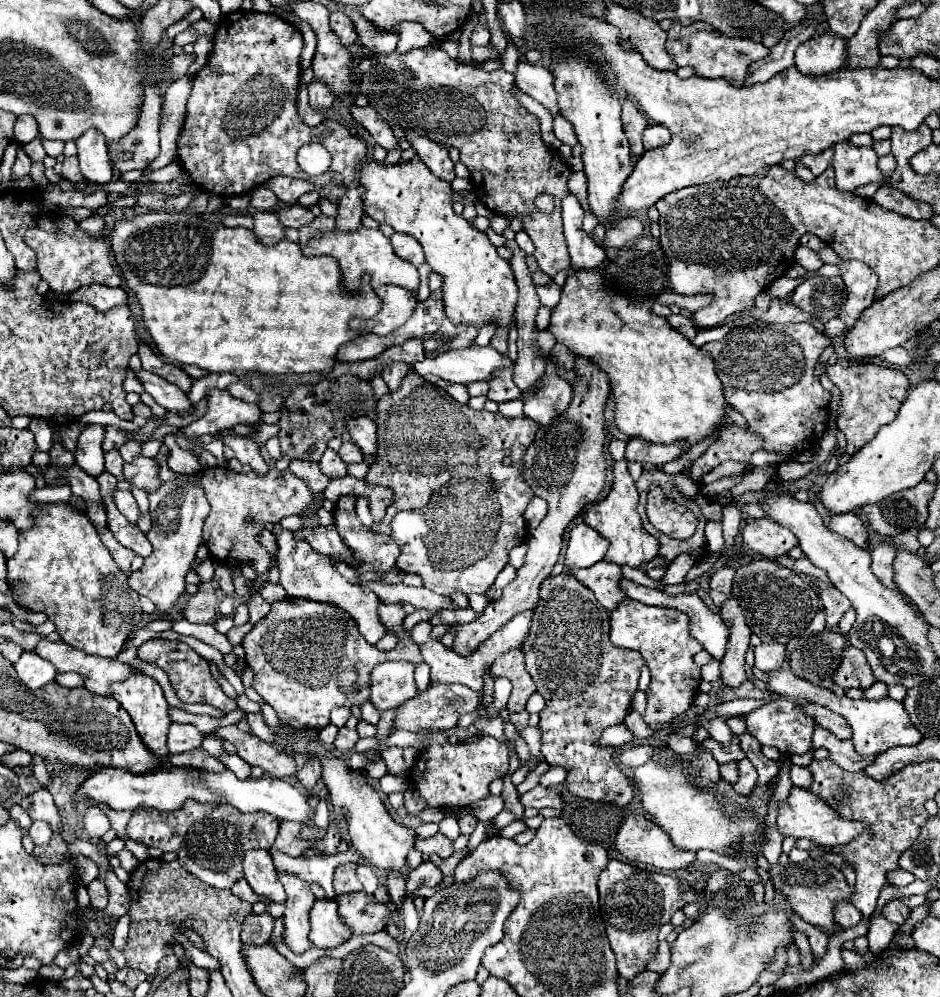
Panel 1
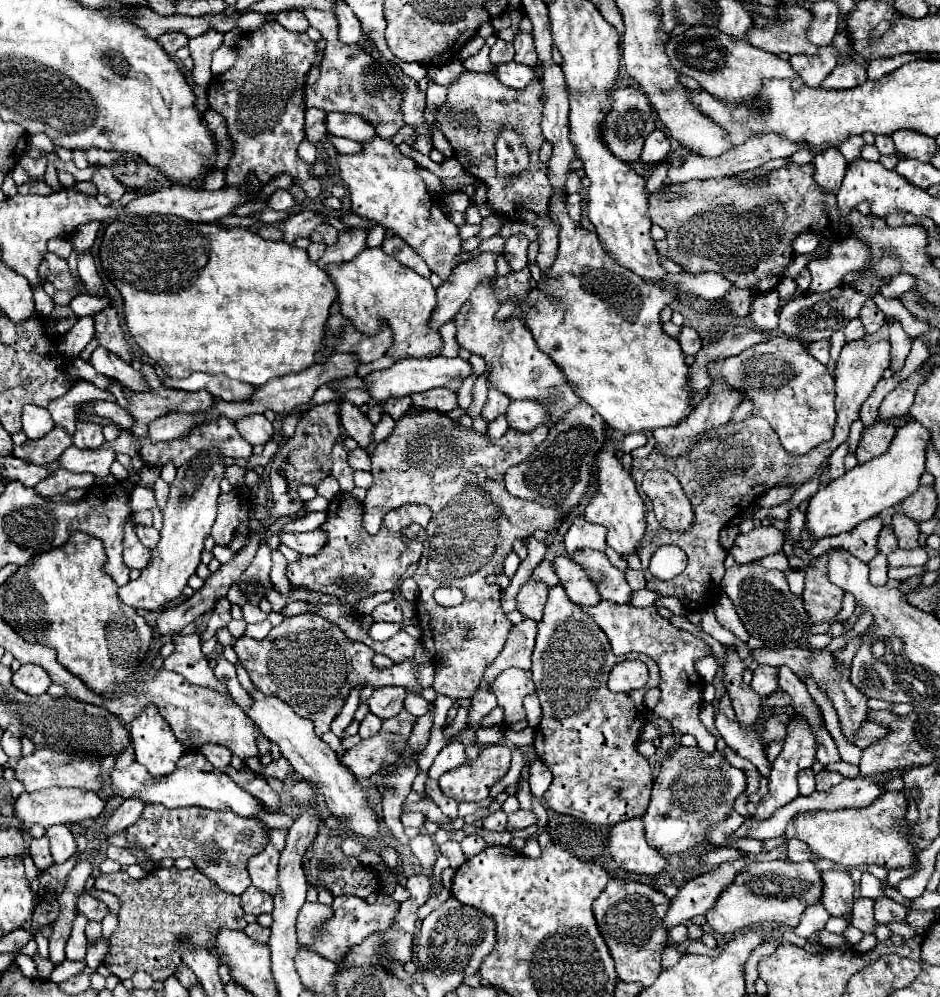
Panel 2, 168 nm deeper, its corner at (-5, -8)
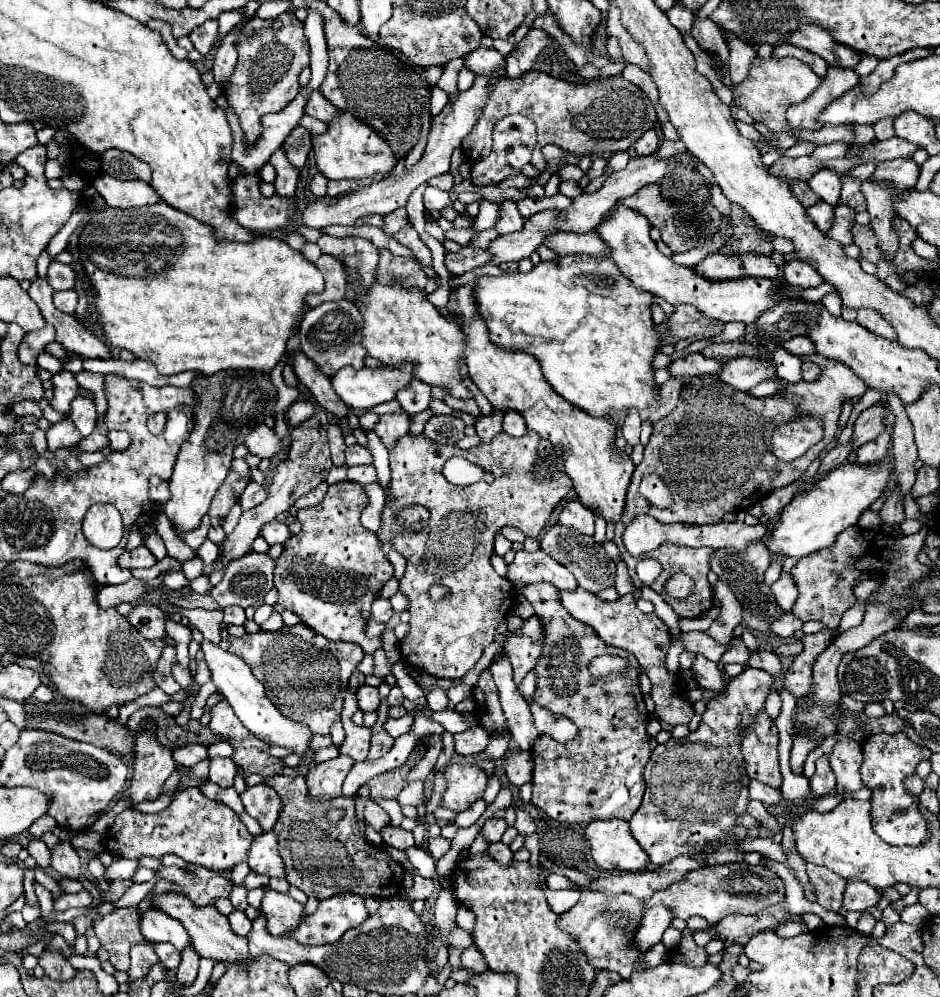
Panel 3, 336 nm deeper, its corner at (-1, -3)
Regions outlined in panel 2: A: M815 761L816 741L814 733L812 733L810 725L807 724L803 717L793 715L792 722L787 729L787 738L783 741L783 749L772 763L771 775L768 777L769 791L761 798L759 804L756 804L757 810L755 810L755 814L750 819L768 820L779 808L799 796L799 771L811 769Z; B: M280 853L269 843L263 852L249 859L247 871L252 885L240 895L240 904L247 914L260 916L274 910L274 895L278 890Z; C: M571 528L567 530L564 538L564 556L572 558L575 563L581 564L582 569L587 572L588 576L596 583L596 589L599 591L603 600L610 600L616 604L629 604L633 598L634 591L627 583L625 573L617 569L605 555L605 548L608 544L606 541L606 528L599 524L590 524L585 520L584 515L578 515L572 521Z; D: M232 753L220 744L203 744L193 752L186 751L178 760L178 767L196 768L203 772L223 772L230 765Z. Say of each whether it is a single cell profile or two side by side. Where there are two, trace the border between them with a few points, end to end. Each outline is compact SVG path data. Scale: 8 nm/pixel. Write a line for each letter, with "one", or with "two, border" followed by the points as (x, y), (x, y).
A: one
B: two, border (251, 885), (262, 890), (273, 897)
C: two, border (565, 552), (574, 554), (583, 549), (603, 552)
D: two, border (193, 752), (201, 754), (215, 770)

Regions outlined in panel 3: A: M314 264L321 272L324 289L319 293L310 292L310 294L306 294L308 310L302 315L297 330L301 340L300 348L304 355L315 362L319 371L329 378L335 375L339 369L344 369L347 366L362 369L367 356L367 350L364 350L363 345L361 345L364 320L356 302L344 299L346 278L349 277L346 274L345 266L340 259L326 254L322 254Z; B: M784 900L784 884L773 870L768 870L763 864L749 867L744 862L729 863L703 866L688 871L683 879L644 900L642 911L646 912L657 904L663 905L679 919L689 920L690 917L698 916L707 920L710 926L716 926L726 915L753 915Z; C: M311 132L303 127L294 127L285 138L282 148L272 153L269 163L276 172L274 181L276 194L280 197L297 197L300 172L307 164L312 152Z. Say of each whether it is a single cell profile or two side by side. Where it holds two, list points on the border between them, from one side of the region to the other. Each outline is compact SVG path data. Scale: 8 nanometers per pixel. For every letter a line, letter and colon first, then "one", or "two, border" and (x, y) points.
A: two, border (343, 299), (323, 301), (317, 306), (308, 308)
B: one
C: two, border (282, 147), (286, 158), (300, 171)

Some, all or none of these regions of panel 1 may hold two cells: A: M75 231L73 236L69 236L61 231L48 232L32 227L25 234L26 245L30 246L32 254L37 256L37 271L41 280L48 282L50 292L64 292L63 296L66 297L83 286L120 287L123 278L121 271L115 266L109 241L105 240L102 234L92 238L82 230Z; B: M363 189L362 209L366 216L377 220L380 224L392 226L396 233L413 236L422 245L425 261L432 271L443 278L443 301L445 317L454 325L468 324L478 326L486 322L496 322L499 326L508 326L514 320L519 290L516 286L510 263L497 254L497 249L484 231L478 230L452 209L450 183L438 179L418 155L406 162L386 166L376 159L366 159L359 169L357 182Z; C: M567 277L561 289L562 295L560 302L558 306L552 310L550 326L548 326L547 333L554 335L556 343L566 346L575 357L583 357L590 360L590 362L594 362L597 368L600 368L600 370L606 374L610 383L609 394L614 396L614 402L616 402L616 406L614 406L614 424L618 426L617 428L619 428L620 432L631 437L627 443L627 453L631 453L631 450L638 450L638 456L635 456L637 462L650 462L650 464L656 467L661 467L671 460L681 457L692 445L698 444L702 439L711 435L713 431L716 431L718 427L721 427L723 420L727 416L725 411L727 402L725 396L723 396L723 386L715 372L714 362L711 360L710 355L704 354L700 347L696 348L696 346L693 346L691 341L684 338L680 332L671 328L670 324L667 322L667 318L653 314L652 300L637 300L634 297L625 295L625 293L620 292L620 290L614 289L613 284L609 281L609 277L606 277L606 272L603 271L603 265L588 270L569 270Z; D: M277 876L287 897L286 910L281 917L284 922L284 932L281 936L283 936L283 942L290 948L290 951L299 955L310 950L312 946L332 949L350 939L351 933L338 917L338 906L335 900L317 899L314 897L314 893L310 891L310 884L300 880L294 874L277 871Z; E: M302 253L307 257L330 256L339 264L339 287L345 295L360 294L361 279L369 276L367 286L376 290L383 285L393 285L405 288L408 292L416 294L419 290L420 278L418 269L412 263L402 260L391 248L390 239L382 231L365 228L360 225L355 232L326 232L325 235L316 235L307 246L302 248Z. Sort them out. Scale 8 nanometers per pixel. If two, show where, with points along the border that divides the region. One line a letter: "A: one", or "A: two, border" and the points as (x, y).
A: one
B: one
C: two, border (631, 437), (637, 436), (661, 443), (669, 443), (675, 439), (685, 439), (691, 445)
D: two, border (317, 899), (310, 906), (308, 913), (309, 929), (307, 938), (314, 945)
E: one

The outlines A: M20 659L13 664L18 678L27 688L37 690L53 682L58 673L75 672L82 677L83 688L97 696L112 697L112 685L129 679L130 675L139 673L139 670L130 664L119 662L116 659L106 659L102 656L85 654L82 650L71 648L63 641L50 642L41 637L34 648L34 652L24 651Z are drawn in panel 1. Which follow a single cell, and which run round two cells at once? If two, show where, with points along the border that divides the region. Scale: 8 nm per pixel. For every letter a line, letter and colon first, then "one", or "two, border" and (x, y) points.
A: two, border (33, 652), (45, 659), (59, 672)

